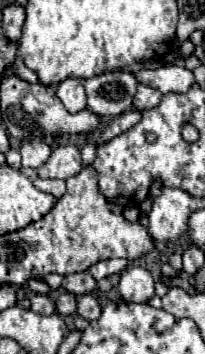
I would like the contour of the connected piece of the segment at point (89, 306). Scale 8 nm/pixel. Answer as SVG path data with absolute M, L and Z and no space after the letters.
M80 295L78 297L78 317L86 319L86 321L94 321L100 317L100 305L92 295Z

